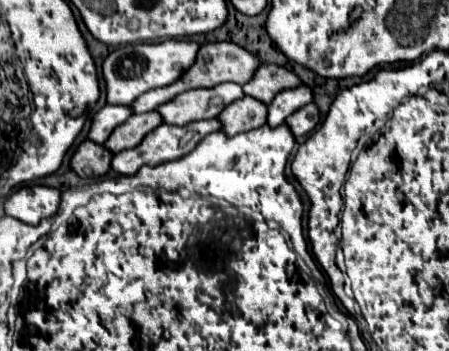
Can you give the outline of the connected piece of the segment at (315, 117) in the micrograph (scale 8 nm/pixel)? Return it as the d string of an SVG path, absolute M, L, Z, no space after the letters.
M306 104L300 110L296 110L294 114L290 114L290 118L286 118L286 126L298 138L298 136L312 132L316 128L318 120L320 120L320 112L318 112L316 104Z

